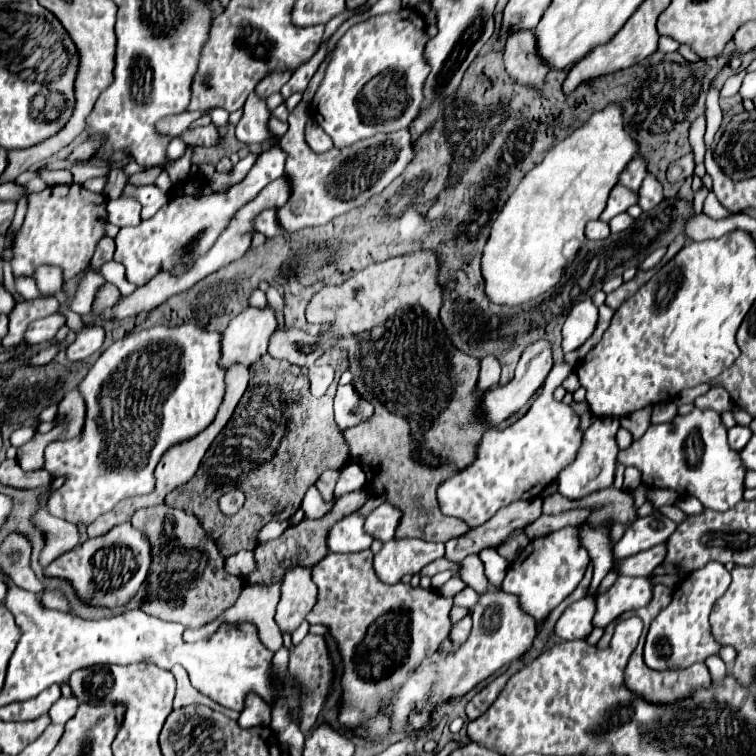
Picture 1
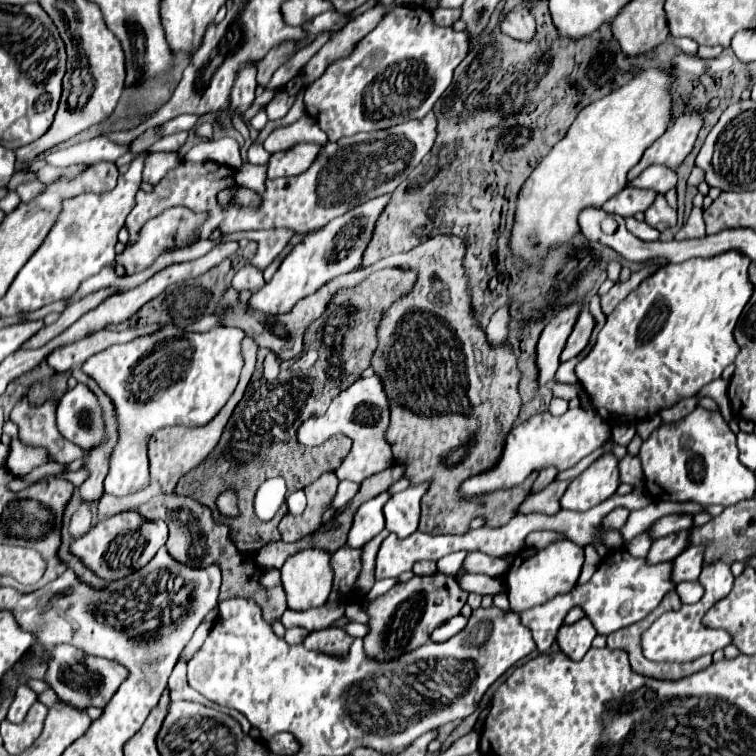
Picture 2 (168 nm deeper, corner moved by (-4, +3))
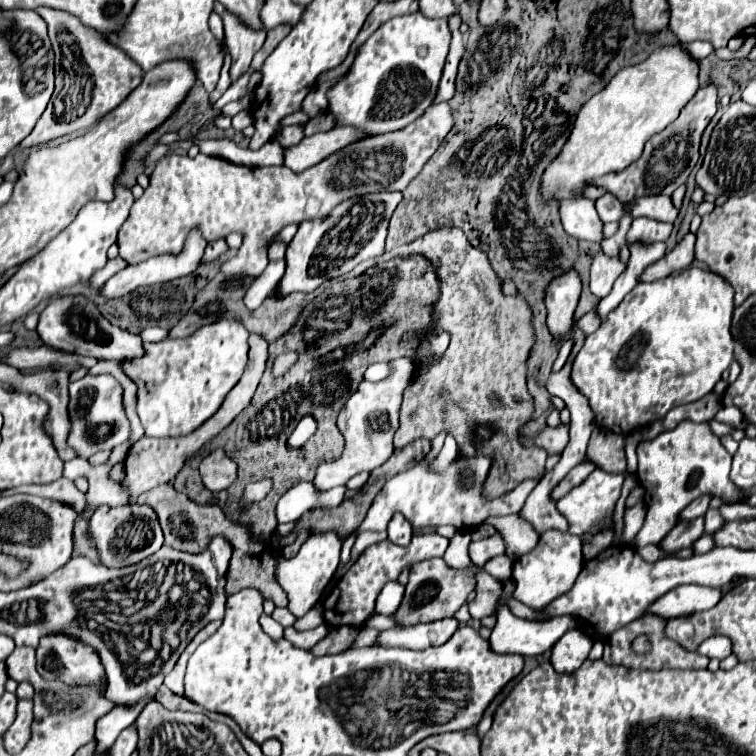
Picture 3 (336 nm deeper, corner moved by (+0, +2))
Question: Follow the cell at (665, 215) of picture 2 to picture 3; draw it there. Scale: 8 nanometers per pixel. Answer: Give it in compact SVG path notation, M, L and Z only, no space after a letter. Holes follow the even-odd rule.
M634 218L628 234L626 234L626 242L628 244L636 244L636 242L644 242L644 244L652 244L652 242L666 242L668 236L672 232L670 224L662 224L650 218Z

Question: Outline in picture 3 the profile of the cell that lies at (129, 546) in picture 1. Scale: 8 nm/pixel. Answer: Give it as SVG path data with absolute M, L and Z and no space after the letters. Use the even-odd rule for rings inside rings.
M126 504L126 506L100 506L90 518L90 532L92 540L98 548L100 562L110 568L124 568L130 564L138 564L140 560L148 558L152 552L160 550L164 544L164 536L158 524L158 516L154 508L140 506L140 504Z

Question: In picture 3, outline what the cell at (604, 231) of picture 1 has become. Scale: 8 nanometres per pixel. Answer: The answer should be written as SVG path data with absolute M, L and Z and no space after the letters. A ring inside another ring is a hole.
M588 198L562 200L560 202L560 220L564 230L578 238L590 242L602 242L602 222L598 220L598 212L594 202Z

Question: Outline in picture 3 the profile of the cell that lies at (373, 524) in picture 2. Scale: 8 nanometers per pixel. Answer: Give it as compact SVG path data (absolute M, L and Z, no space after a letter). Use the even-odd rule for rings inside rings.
M458 456L444 472L434 472L430 470L430 460L420 460L384 484L384 488L374 498L360 530L386 530L390 518L396 512L404 514L414 530L438 528L446 524L452 524L456 530L472 530L484 524L488 516L506 516L520 512L538 480L524 480L512 492L490 500L484 496L484 482L490 470L490 460L490 456Z

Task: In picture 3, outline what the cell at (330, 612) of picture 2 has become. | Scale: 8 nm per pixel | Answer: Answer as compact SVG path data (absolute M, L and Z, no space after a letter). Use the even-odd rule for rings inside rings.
M276 608L276 610L272 612L272 618L274 618L278 624L282 624L284 628L288 628L288 626L292 626L292 624L296 622L296 618L290 614L288 608Z

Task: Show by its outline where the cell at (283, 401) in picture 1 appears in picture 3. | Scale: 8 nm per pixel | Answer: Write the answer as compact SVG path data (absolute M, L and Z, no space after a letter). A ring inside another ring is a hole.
M424 256L394 258L368 268L356 278L334 282L302 310L294 328L286 334L288 352L298 352L296 364L282 376L272 376L270 368L264 372L250 406L184 464L174 480L174 488L194 502L218 504L232 520L236 516L240 516L240 520L248 520L250 532L256 540L272 540L272 532L278 526L274 516L278 498L294 484L312 480L318 464L342 454L344 438L336 426L336 418L346 404L346 398L352 396L364 380L366 368L388 358L412 358L420 338L432 328L438 296L436 268ZM306 414L314 416L318 430L302 448L288 448L288 436ZM218 446L226 450L230 460L236 460L238 478L222 494L212 494L200 482L198 460ZM262 478L274 480L272 492L266 500L242 510L240 500L244 486Z

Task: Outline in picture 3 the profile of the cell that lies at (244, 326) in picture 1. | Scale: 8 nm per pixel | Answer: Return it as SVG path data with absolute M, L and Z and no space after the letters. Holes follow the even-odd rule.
M376 192L352 196L340 202L326 218L304 220L286 250L286 274L278 284L280 294L312 292L328 278L350 272L356 264L380 256L388 234L388 222L402 200L402 192Z

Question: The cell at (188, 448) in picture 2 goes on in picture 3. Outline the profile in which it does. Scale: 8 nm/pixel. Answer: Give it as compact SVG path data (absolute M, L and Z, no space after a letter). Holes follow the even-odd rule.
M250 334L250 360L248 360L248 370L244 372L244 378L240 380L238 386L232 388L232 392L228 392L224 404L220 406L220 410L210 418L206 420L198 430L190 432L188 436L180 436L180 438L150 438L150 436L142 436L128 452L128 458L124 462L124 468L126 468L126 482L124 486L132 492L132 500L130 502L136 502L136 496L140 492L146 492L146 490L152 490L160 484L168 484L176 478L176 474L180 472L180 468L186 464L188 458L192 458L208 440L212 440L220 430L224 430L232 420L234 416L238 416L252 400L256 388L258 388L258 382L264 374L264 368L266 368L266 360L268 360L268 342L258 336L258 334Z

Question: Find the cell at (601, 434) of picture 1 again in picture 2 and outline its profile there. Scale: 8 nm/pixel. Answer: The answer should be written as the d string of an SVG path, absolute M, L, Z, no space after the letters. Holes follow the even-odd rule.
M604 453L586 471L572 479L560 499L562 509L586 511L614 495L618 483L618 459L614 453Z

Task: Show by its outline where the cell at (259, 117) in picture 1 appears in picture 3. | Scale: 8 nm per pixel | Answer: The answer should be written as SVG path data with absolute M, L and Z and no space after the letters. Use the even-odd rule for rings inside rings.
M220 2L214 4L214 12L220 14L220 18L224 22L224 42L232 56L230 78L236 80L250 68L254 54L262 48L262 44L266 40L266 32L250 28L238 16L230 14Z

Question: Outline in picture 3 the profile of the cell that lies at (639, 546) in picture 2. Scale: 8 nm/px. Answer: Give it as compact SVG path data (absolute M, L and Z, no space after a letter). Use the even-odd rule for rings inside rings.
M690 420L680 422L674 430L662 432L654 440L638 446L638 478L644 486L646 520L642 530L632 540L634 548L658 544L676 524L680 512L698 496L710 492L712 496L722 496L724 502L734 500L742 492L730 484L730 464L732 456L722 446L720 438L712 434L708 422L694 424Z

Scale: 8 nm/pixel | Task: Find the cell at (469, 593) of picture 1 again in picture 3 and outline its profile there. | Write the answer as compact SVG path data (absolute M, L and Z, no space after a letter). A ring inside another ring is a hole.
M488 572L478 574L478 584L476 584L476 598L468 604L472 618L484 618L492 616L498 608L498 598L502 594L502 582L490 576Z

